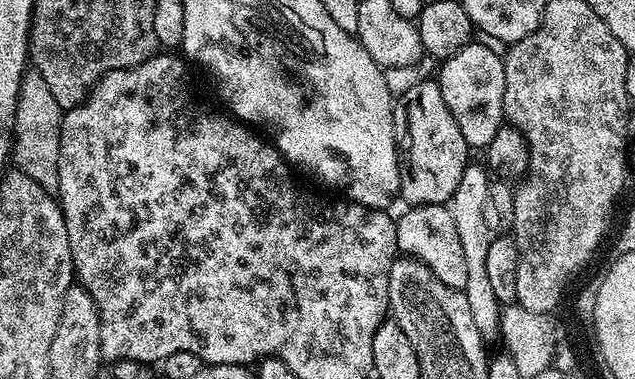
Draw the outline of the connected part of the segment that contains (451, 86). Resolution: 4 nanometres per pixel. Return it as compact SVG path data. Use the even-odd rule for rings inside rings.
M471 43L460 47L456 55L441 62L442 69L436 74L440 87L440 95L444 95L444 103L448 103L448 111L452 111L452 119L456 119L456 127L460 127L460 135L464 135L466 144L471 150L485 150L496 139L496 131L504 128L504 57L488 48Z

